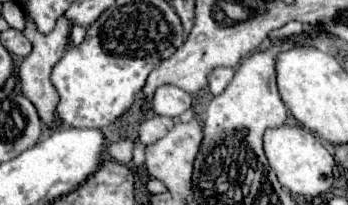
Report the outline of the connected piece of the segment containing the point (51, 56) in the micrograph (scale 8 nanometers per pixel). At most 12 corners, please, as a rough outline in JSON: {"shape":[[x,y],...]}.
{"shape":[[27,18],[33,52],[19,66],[21,92],[43,126],[57,124],[51,70],[69,44],[69,22],[47,36]]}

